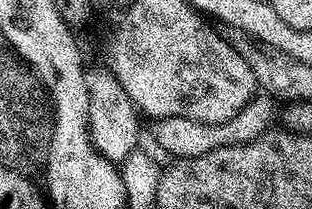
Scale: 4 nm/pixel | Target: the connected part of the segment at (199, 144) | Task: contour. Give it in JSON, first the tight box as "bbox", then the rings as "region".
{"bbox":[153,92,280,159],"region":[[[265,92],[255,93],[254,97],[232,116],[232,120],[224,120],[220,124],[204,124],[200,120],[188,120],[188,116],[164,116],[153,119],[154,142],[166,154],[171,154],[171,159],[191,158],[204,156],[204,152],[212,152],[215,148],[224,148],[232,144],[248,144],[262,134],[267,134],[279,121],[280,106],[271,95]]]}

